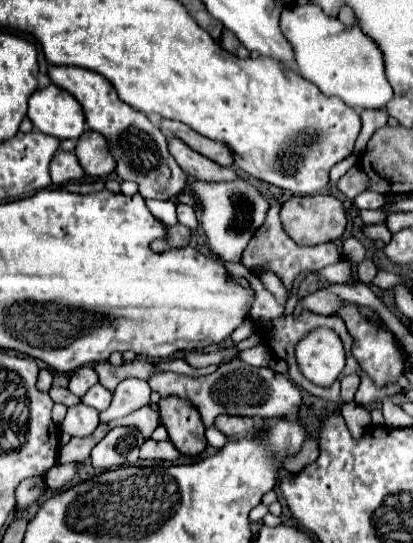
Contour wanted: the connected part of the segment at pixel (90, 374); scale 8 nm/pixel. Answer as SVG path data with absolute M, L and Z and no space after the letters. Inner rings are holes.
M84 366L84 368L78 368L72 374L68 390L72 394L76 394L76 396L84 396L96 382L98 382L98 374L94 372L94 368L92 366Z

